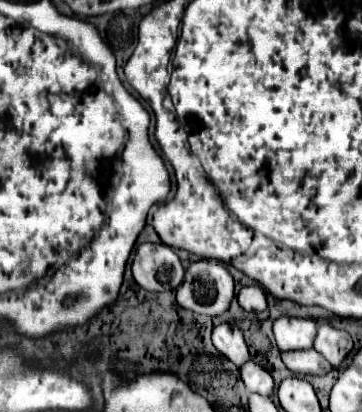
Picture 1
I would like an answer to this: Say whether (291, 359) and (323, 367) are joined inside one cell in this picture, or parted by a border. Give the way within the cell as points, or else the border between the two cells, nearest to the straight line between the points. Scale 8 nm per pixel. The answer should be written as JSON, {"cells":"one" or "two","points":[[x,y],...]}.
{"cells":"one","points":[[321,368]]}

